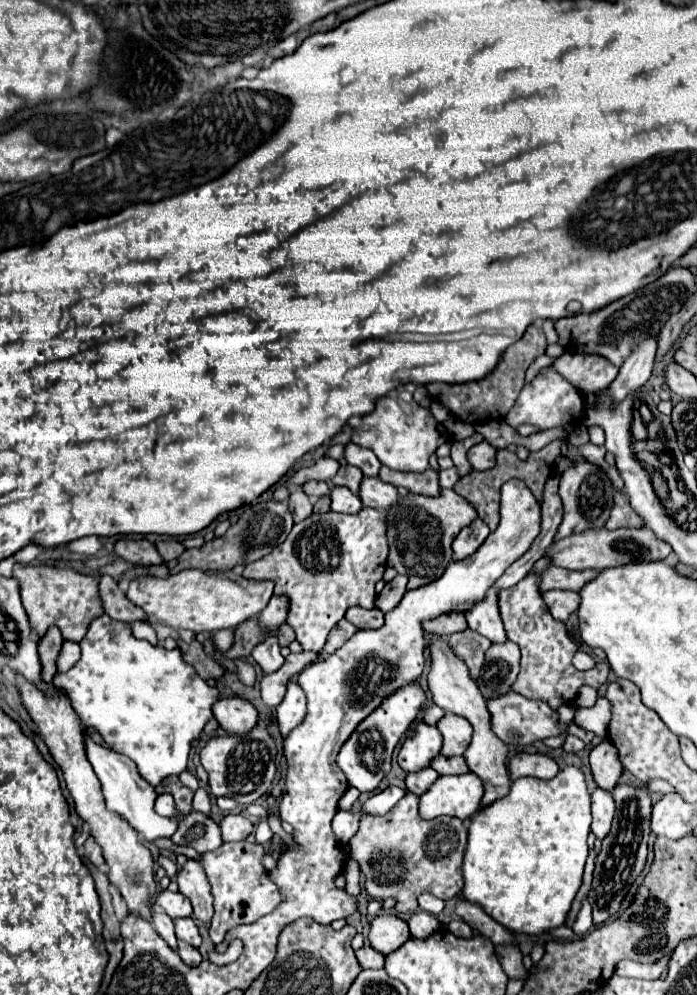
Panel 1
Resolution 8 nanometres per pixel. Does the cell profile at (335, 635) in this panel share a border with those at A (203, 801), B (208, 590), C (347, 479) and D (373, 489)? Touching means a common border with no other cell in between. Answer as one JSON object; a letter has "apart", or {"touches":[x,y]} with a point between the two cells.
{"A":"apart","B":"apart","C":"apart","D":"apart"}

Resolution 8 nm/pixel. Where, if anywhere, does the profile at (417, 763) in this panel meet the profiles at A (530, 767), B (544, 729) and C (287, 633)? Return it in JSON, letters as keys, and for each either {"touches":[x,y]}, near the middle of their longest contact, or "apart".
{"A":"apart","B":"apart","C":"apart"}

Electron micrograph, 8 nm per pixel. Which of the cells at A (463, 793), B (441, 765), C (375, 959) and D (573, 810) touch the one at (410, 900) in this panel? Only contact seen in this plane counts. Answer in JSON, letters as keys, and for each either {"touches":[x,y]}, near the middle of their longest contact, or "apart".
{"A":{"touches":[442,815]},"B":"apart","C":"apart","D":{"touches":[463,858]}}

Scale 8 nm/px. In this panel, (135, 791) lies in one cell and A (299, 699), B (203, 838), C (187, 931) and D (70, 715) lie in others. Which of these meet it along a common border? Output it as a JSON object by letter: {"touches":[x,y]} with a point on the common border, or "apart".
{"A":"apart","B":{"touches":[176,830]},"C":"apart","D":{"touches":[103,793]}}

